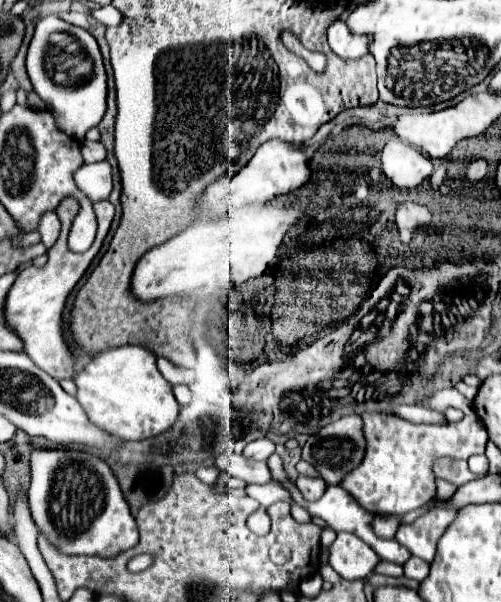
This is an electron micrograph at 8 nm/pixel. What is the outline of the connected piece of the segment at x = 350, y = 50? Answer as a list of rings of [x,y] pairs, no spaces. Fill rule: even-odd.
[[[337,20],[327,30],[329,48],[343,60],[357,60],[367,54],[367,38],[353,34],[345,22]]]

